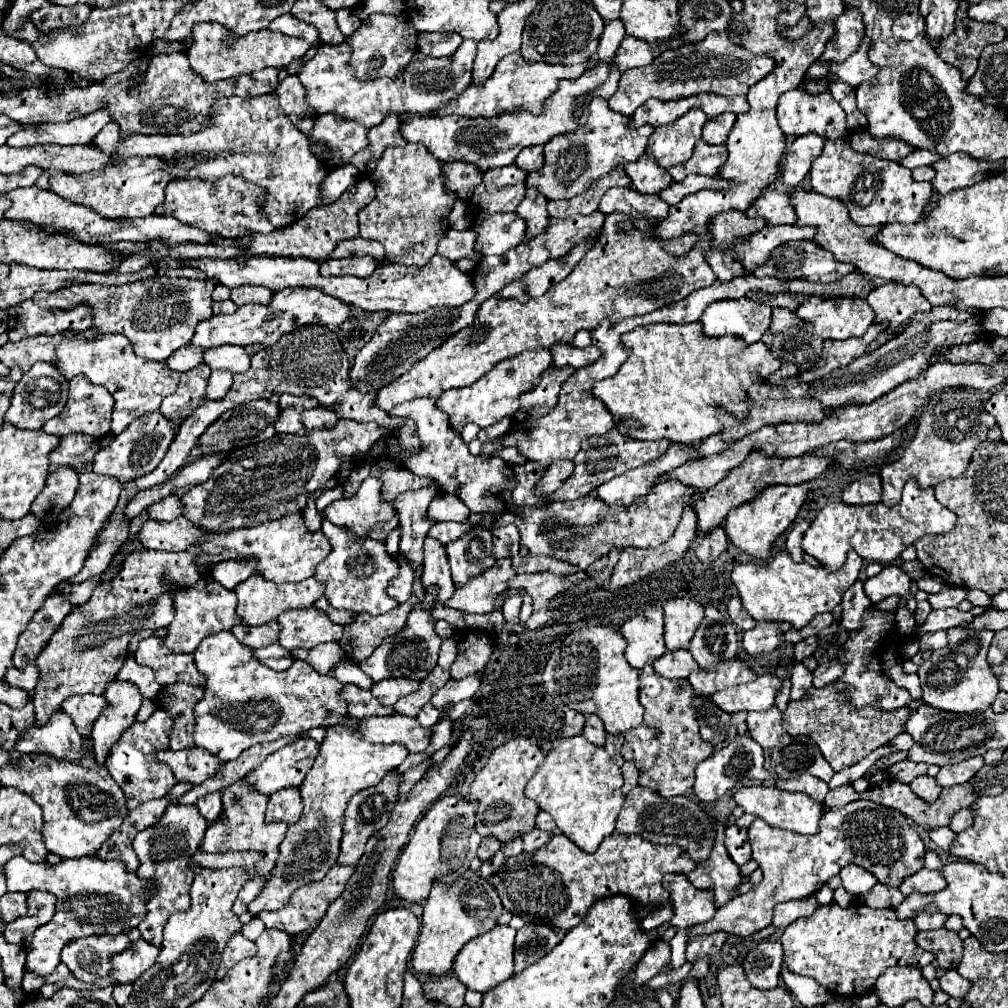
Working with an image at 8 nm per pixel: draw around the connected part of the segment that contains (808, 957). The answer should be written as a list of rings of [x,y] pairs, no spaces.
[[[826,904],[808,918],[798,918],[780,936],[784,962],[790,972],[810,976],[832,994],[858,996],[874,988],[878,976],[890,966],[924,968],[934,960],[934,954],[914,944],[916,926],[910,920],[898,920],[894,910],[874,910],[866,904],[840,908]]]

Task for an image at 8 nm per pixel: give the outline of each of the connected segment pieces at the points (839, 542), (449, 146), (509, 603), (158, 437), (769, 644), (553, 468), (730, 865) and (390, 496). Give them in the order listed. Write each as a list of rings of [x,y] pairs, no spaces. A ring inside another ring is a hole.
[[[908,480],[898,506],[886,508],[884,504],[848,506],[844,502],[830,502],[812,520],[802,540],[802,550],[814,556],[826,570],[840,570],[850,550],[856,550],[864,560],[890,564],[900,558],[914,540],[924,534],[946,534],[956,526],[956,516],[934,498],[934,488],[920,490],[914,480]]]
[[[598,64],[594,72],[586,72],[586,76],[578,80],[562,80],[558,92],[546,100],[546,108],[542,116],[534,116],[530,112],[512,112],[496,116],[494,120],[474,120],[474,118],[462,118],[462,116],[420,116],[420,114],[402,114],[402,136],[408,142],[422,142],[434,154],[440,162],[472,162],[482,172],[490,168],[502,168],[516,160],[518,152],[526,146],[546,144],[556,134],[574,132],[580,126],[580,120],[574,120],[574,104],[578,104],[578,98],[590,100],[590,94],[594,88],[598,88],[610,72],[608,64]]]
[[[514,595],[507,598],[502,607],[502,614],[507,622],[519,623],[519,612],[522,605],[522,598]]]
[[[158,410],[158,412],[154,412],[154,416],[146,416],[146,420],[138,420],[138,424],[130,424],[130,428],[126,428],[126,432],[122,432],[106,448],[102,448],[94,456],[92,470],[96,474],[114,476],[120,484],[132,482],[138,476],[150,474],[160,464],[160,460],[164,458],[174,436],[176,436],[176,428],[172,428],[170,422],[160,416],[160,410]]]
[[[770,622],[770,624],[756,624],[750,632],[744,632],[744,640],[742,640],[742,648],[750,654],[750,656],[756,656],[756,654],[770,654],[772,650],[776,650],[782,642],[780,642],[780,632],[782,636],[792,630],[792,626],[788,622],[782,622],[776,624],[776,622]]]
[[[556,460],[554,464],[550,464],[550,468],[544,472],[542,480],[536,486],[536,494],[544,496],[544,494],[552,494],[554,490],[558,490],[562,486],[562,482],[572,474],[574,464],[570,460]]]
[[[714,820],[714,828],[716,828],[716,840],[714,840],[712,854],[708,860],[698,864],[694,872],[690,872],[688,880],[698,890],[712,890],[716,908],[722,908],[740,894],[738,886],[742,882],[742,874],[726,852],[724,826]]]
[[[390,468],[380,476],[380,480],[382,480],[382,498],[386,502],[392,502],[398,494],[402,494],[406,490],[420,490],[420,488],[434,484],[432,478],[416,476],[406,468],[400,468],[400,470]]]

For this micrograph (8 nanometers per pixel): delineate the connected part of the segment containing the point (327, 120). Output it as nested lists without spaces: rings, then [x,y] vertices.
[[[322,114],[316,118],[314,130],[308,138],[310,142],[324,142],[332,148],[330,158],[324,162],[324,166],[330,170],[348,164],[356,152],[364,150],[368,146],[366,134],[368,128],[354,120],[346,120],[336,114]]]

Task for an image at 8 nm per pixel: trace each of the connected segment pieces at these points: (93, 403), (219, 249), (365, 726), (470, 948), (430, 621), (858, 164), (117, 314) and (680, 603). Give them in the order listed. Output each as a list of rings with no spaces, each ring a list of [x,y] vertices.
[[[76,376],[74,380],[70,380],[66,408],[62,410],[62,414],[48,420],[42,426],[42,430],[46,434],[54,434],[54,436],[68,436],[68,434],[80,432],[80,434],[90,434],[94,438],[102,438],[104,434],[110,432],[112,408],[114,408],[114,400],[112,400],[110,392],[106,392],[106,388],[98,388],[96,384],[90,384],[86,380],[86,376]]]
[[[368,178],[358,180],[356,186],[348,188],[338,202],[334,202],[332,206],[326,208],[312,208],[304,218],[300,218],[294,226],[286,228],[286,230],[274,230],[270,234],[262,234],[262,236],[244,236],[244,238],[236,238],[238,244],[242,244],[244,248],[234,248],[234,246],[210,246],[210,244],[180,244],[178,248],[162,248],[162,244],[150,244],[150,248],[154,248],[154,252],[162,252],[162,258],[168,256],[168,260],[162,260],[162,264],[156,264],[156,268],[164,268],[164,266],[180,266],[180,260],[192,260],[194,256],[222,256],[226,260],[234,258],[234,256],[306,256],[312,260],[320,260],[322,256],[328,256],[338,242],[342,240],[350,240],[358,236],[358,214],[360,210],[364,210],[376,196],[376,184]]]
[[[400,714],[392,716],[370,716],[362,718],[360,732],[362,738],[382,744],[404,744],[410,752],[424,752],[430,744],[432,730],[422,728],[416,718],[406,718]]]
[[[498,924],[490,932],[470,940],[470,944],[466,944],[466,948],[462,948],[462,952],[458,954],[458,958],[454,962],[454,972],[456,972],[458,980],[468,990],[476,990],[482,994],[502,982],[506,982],[514,974],[514,936],[516,936],[514,928]]]
[[[428,586],[424,600],[412,608],[412,612],[406,620],[408,628],[404,628],[390,640],[384,640],[368,660],[358,664],[362,668],[362,672],[366,672],[374,682],[386,680],[386,678],[424,680],[434,670],[434,666],[438,662],[438,654],[440,654],[440,644],[442,644],[442,638],[434,632],[436,620],[432,618],[432,608],[434,608],[436,598],[438,598],[438,586]]]
[[[828,140],[824,144],[822,154],[810,168],[810,182],[818,194],[844,202],[850,220],[858,226],[878,226],[888,222],[914,224],[920,218],[926,200],[930,200],[930,182],[912,180],[910,170],[898,162],[874,160],[872,156],[854,152],[848,140]]]
[[[168,276],[146,278],[124,286],[96,286],[96,284],[67,281],[60,290],[38,292],[38,296],[34,296],[32,300],[42,308],[62,308],[62,310],[74,308],[78,304],[90,304],[90,308],[94,308],[92,326],[98,328],[98,332],[124,334],[134,344],[134,352],[138,352],[138,356],[146,356],[148,360],[166,360],[174,350],[186,346],[192,340],[198,322],[208,320],[212,316],[210,304],[212,304],[212,290],[216,284],[218,282],[214,280],[188,280],[188,278],[168,278]]]
[[[674,598],[664,602],[664,642],[666,650],[688,648],[694,632],[704,620],[704,608],[690,598]]]

